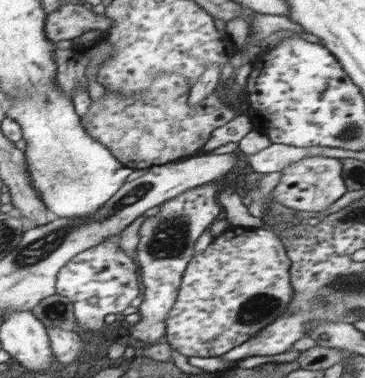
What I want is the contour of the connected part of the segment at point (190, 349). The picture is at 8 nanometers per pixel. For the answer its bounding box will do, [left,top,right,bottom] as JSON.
[165,225,293,358]

